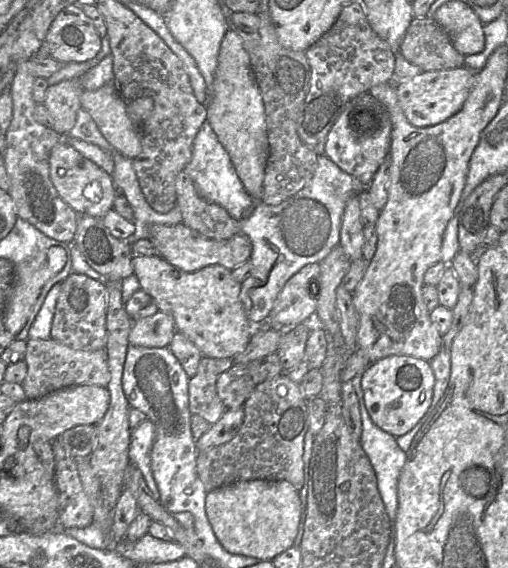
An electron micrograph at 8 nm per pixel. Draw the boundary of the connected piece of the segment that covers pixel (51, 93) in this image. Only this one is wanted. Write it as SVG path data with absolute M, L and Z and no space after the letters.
M79 78L49 86L46 91L43 104L53 118L52 129L62 136L66 136L75 125L82 91Z

